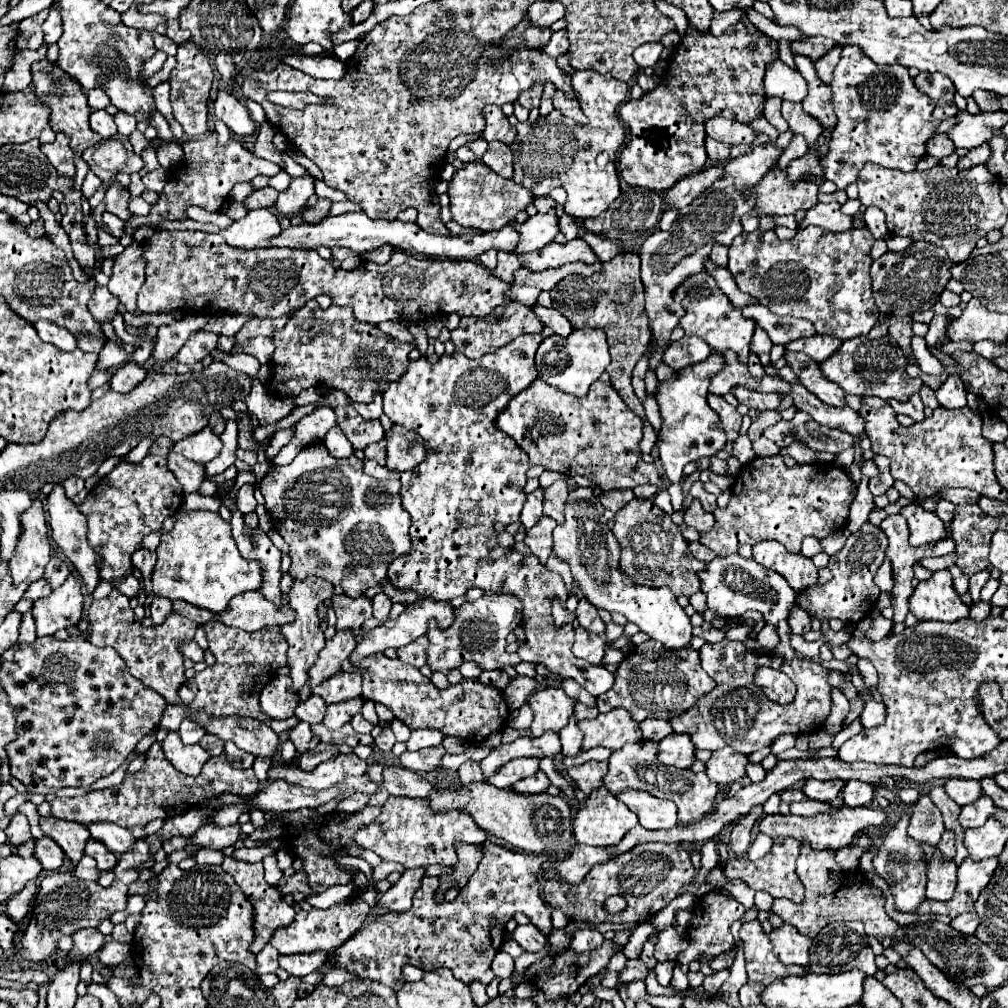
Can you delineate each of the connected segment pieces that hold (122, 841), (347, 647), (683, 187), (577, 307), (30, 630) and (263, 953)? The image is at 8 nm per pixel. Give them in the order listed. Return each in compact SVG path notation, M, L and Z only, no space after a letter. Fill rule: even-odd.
M94 822L94 824L86 824L86 828L94 840L106 844L106 848L110 848L110 852L116 854L124 854L136 842L126 828L120 828L118 824L112 822Z
M340 630L330 640L326 640L326 646L318 654L318 660L310 668L310 684L318 686L320 682L328 680L336 672L340 672L340 664L348 660L350 652L356 648L356 640L352 630Z
M710 166L698 174L690 174L682 178L678 184L674 184L666 194L662 208L674 206L674 208L684 208L692 200L696 200L702 192L706 192L716 180L724 176L724 166Z
M618 254L610 262L602 266L602 274L594 272L592 276L566 276L560 280L552 290L552 306L574 326L574 328L588 328L596 326L602 328L608 334L610 344L610 356L612 364L606 366L606 372L610 374L610 384L626 406L642 418L643 438L640 442L640 450L643 454L650 454L657 440L657 433L646 420L642 402L636 398L632 390L632 370L636 362L642 358L650 344L650 328L648 328L648 316L644 310L644 286L640 280L640 260L636 254Z
M28 610L24 616L22 616L22 622L19 630L18 643L33 643L36 638L36 628L34 628L34 618L32 618L32 612Z
M266 944L258 954L256 954L256 974L266 974L266 972L276 972L278 970L278 952L274 952L274 948L270 944Z

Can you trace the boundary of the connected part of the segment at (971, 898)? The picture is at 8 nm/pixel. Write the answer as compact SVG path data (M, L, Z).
M966 858L962 866L958 868L958 886L954 892L954 898L950 902L934 902L926 900L920 904L918 914L946 914L950 918L956 918L964 912L974 912L974 902L978 894L986 888L990 878L994 876L994 870L998 866L998 858L994 860L980 860L974 862L972 858Z

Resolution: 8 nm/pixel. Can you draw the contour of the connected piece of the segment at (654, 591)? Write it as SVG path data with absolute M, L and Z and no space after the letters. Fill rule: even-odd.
M590 486L576 488L574 492L570 492L564 508L564 522L554 528L554 556L566 560L574 584L580 588L580 592L592 606L624 614L628 622L638 624L642 632L662 642L668 650L680 650L690 642L690 618L676 602L676 596L670 592L670 588L646 588L634 584L624 572L620 572L618 540L606 526L604 506Z

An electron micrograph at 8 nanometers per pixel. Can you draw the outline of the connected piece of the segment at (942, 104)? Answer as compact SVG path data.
M922 72L914 78L916 88L928 94L936 102L936 110L932 112L938 120L946 120L950 116L958 114L958 108L954 104L954 84L950 84L948 76L942 76L938 72Z

